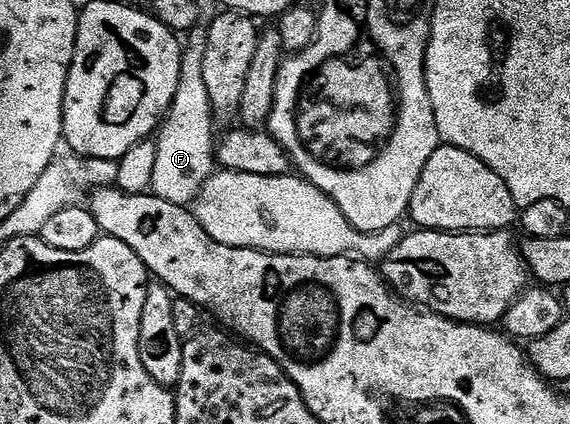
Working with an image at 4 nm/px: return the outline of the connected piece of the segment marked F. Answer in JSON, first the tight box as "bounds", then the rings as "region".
{"bounds":[151,29,216,206],"region":[[[195,29],[185,36],[176,97],[156,135],[157,157],[151,192],[161,200],[182,206],[189,206],[197,200],[216,169],[216,120],[204,82],[205,48],[205,30]]]}

